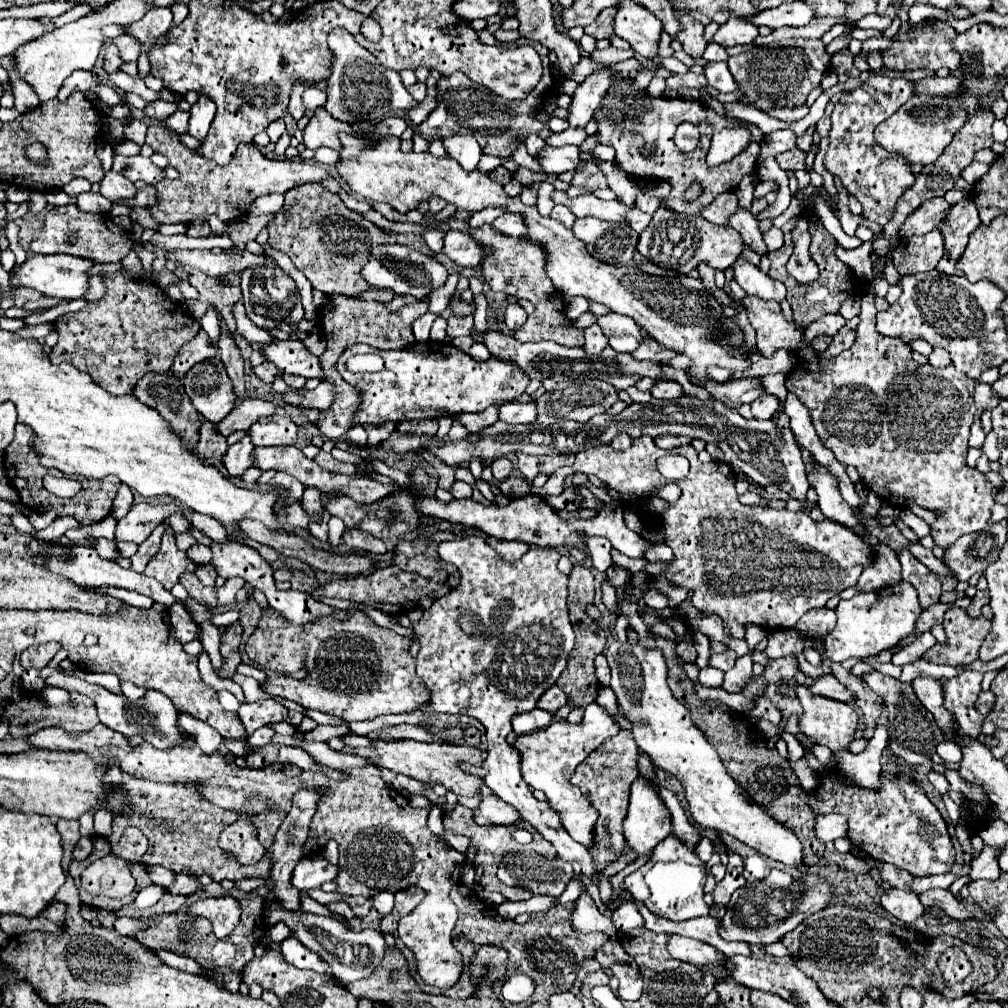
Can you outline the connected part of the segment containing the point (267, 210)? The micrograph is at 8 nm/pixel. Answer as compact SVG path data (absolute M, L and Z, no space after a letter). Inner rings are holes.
M263 195L263 197L257 197L251 207L249 207L249 215L257 217L257 215L275 215L279 213L283 205L283 195Z

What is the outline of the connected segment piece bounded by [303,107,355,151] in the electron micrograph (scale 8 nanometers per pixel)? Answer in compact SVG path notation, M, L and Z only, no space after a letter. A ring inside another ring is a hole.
M317 107L313 119L309 119L307 127L303 129L303 145L309 149L319 149L319 147L331 147L331 149L341 149L341 143L337 139L339 131L353 133L355 125L337 121L335 117L329 117L325 113L325 107Z

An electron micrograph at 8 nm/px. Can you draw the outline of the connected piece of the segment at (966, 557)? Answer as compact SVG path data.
M987 525L983 531L959 537L949 549L945 549L943 563L957 575L959 581L969 581L973 573L983 573L989 567L991 555L997 555L1005 541L1005 525Z

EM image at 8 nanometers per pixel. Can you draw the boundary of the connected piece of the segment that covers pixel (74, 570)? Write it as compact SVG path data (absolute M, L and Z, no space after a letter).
M75 545L75 547L71 547L71 551L73 551L71 553L71 559L73 559L71 563L61 561L57 557L51 557L51 559L41 557L41 561L45 561L51 571L55 571L59 575L65 575L65 577L69 577L71 581L75 581L83 587L119 587L119 589L127 589L127 591L137 591L137 593L147 595L147 597L151 597L153 601L157 601L165 607L171 607L173 603L179 603L179 599L175 599L167 589L163 589L153 577L147 577L143 573L135 573L133 569L123 569L119 563L113 563L109 559L101 559L97 555L97 551L89 545Z

